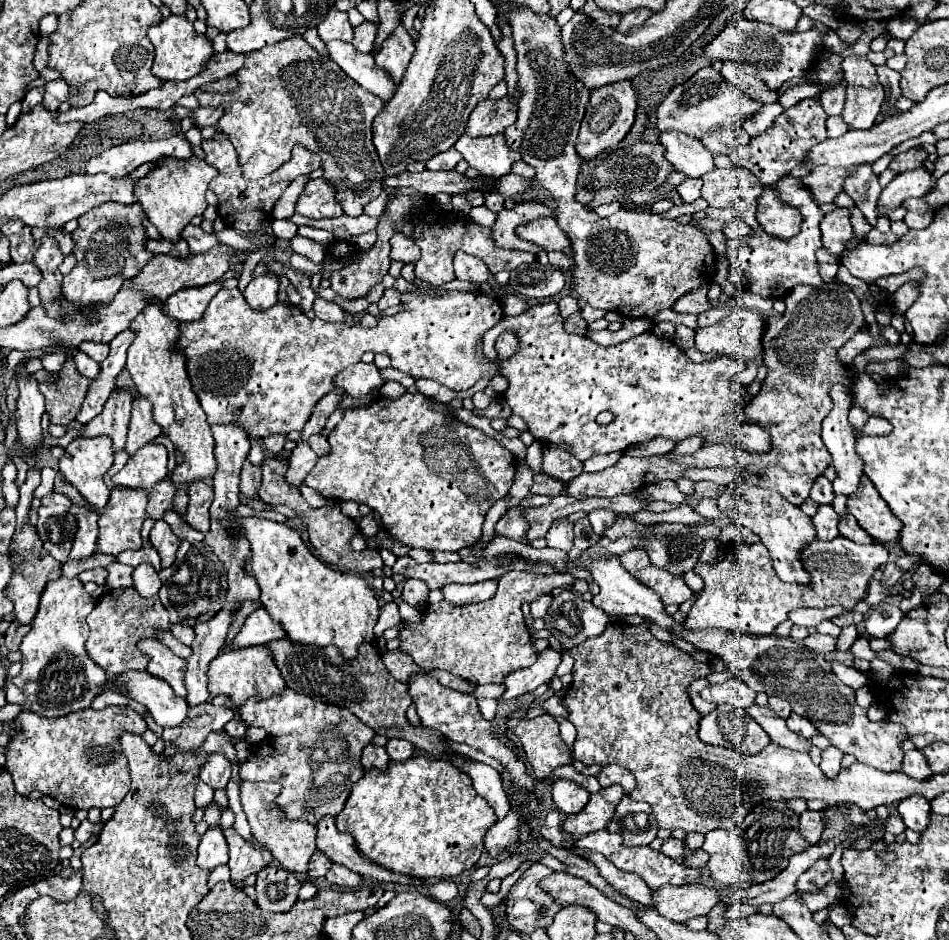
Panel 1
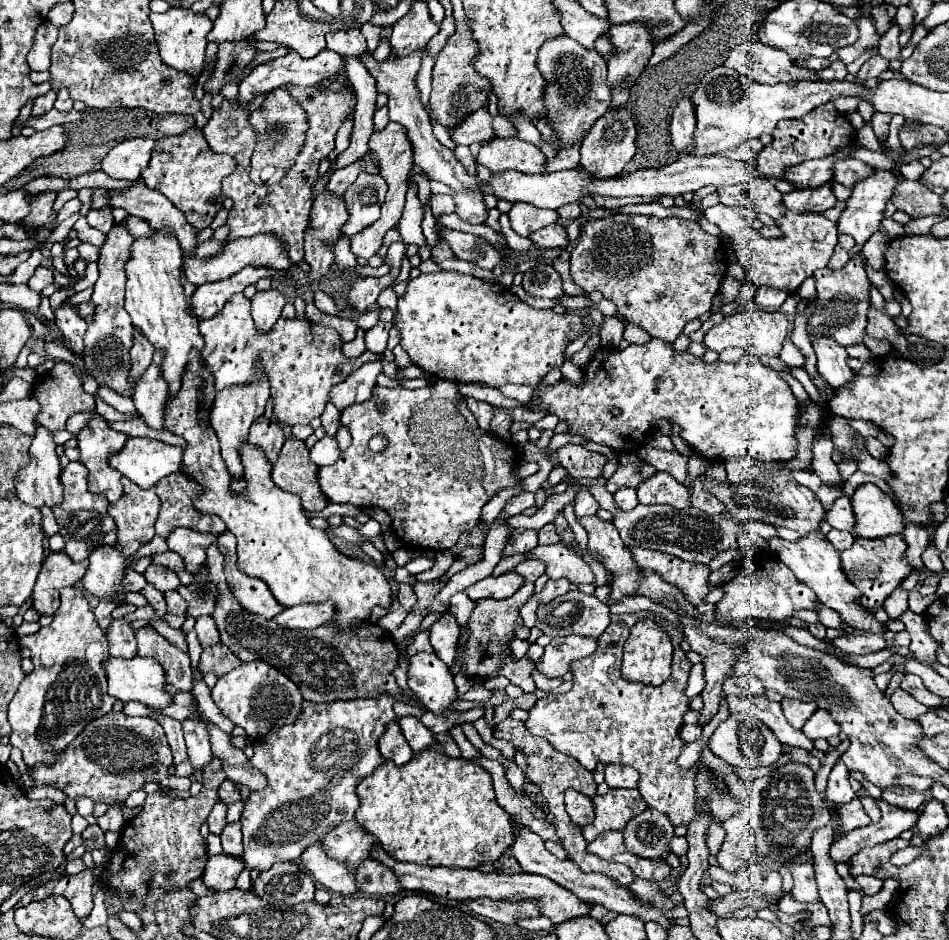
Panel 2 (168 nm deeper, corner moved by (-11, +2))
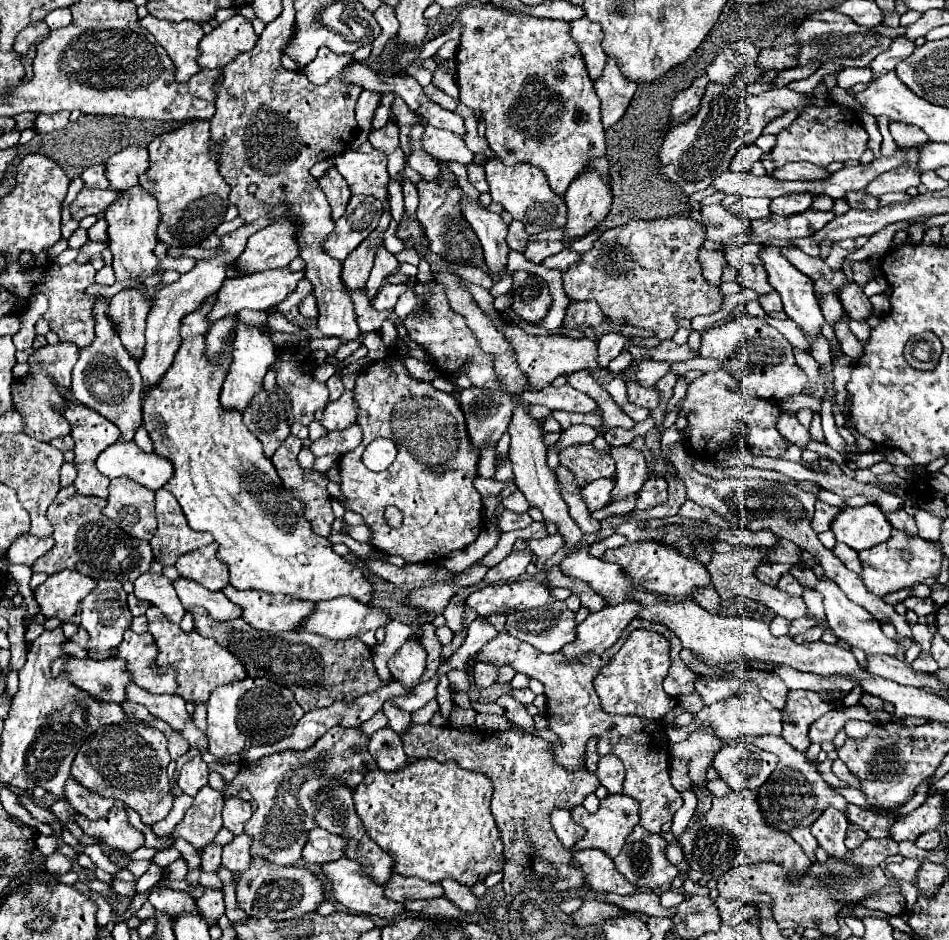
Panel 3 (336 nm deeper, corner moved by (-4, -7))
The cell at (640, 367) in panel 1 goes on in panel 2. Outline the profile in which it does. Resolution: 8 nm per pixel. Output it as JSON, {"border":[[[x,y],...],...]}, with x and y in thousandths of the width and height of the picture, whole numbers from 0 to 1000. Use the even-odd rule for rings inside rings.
{"border":[[[687,360],[679,368],[664,366],[660,372],[634,372],[630,370],[624,377],[624,383],[613,389],[615,409],[605,411],[596,404],[573,413],[571,409],[565,411],[565,419],[569,421],[569,436],[577,436],[588,445],[601,449],[601,462],[613,462],[620,468],[630,472],[639,472],[645,479],[664,483],[670,481],[687,457],[687,449],[693,445],[704,445],[719,453],[717,464],[729,474],[736,483],[746,489],[767,489],[771,485],[788,485],[803,491],[830,491],[841,483],[837,457],[841,453],[841,426],[837,423],[830,406],[816,396],[813,391],[805,389],[799,379],[784,379],[773,387],[765,385],[750,385],[744,387],[740,381],[731,381],[729,377],[712,377],[706,364],[695,360]],[[645,434],[653,434],[653,443],[645,443]]]}

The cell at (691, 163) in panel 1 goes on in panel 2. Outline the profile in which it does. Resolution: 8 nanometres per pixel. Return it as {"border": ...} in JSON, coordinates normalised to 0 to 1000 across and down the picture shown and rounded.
{"border":[[[719,104],[719,109],[714,109],[714,113],[710,115],[708,121],[708,132],[706,132],[706,140],[708,140],[708,153],[712,155],[712,160],[717,164],[723,164],[723,160],[729,155],[729,143],[733,136],[733,121],[731,121],[731,109],[727,109],[727,104]]]}

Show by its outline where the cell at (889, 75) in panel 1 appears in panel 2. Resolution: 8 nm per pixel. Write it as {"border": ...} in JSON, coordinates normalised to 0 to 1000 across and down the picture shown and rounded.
{"border":[[[940,24],[938,31],[927,39],[926,56],[929,61],[941,64],[946,61],[948,48],[946,40],[950,35],[948,29],[944,24]]]}

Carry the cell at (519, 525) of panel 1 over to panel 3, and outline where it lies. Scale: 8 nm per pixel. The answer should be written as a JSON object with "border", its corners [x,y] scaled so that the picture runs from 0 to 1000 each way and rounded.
{"border":[[[557,582],[545,586],[541,584],[528,599],[524,599],[522,603],[517,603],[511,612],[511,620],[515,622],[528,622],[528,620],[536,620],[543,618],[545,614],[549,614],[557,601],[557,597],[562,595],[562,588]]]}

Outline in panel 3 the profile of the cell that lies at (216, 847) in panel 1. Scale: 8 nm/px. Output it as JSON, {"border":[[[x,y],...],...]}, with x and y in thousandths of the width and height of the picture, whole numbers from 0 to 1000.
{"border":[[[216,944],[214,952],[208,956],[208,963],[210,963],[210,969],[214,969],[214,973],[220,982],[227,982],[237,971],[235,950],[231,946]]]}

